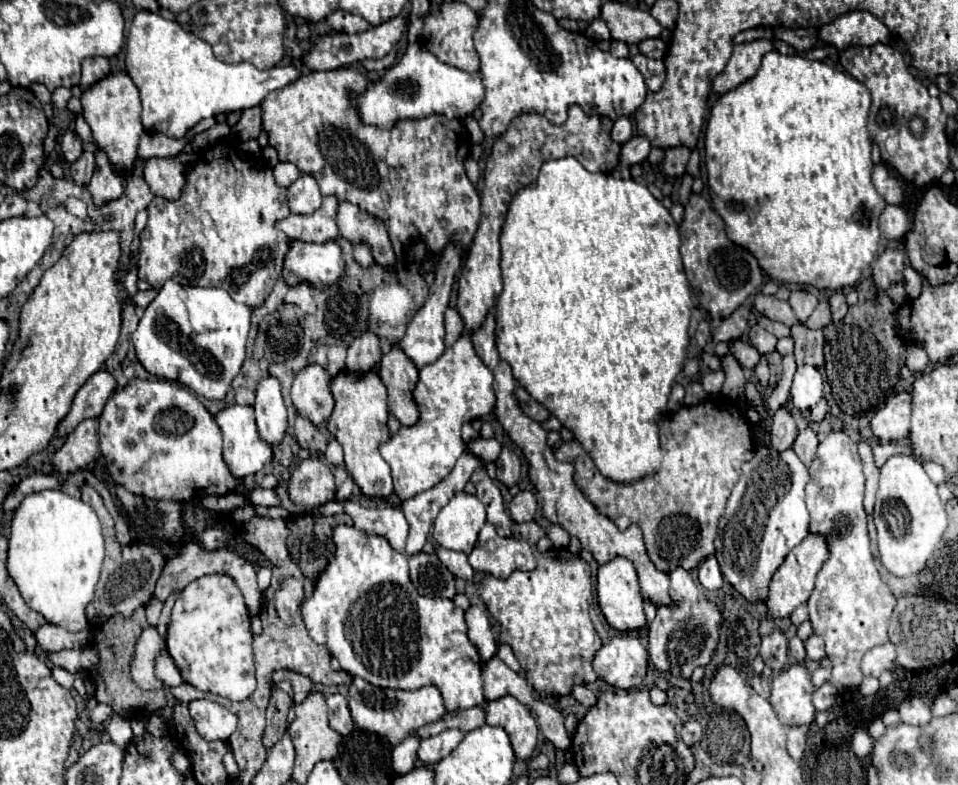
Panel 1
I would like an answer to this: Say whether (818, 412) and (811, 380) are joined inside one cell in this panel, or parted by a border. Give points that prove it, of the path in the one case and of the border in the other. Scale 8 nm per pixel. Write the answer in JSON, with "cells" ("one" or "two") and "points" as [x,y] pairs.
{"cells":"two","points":[[810,410],[815,405],[817,405],[817,403],[819,403],[821,399],[824,398]]}

